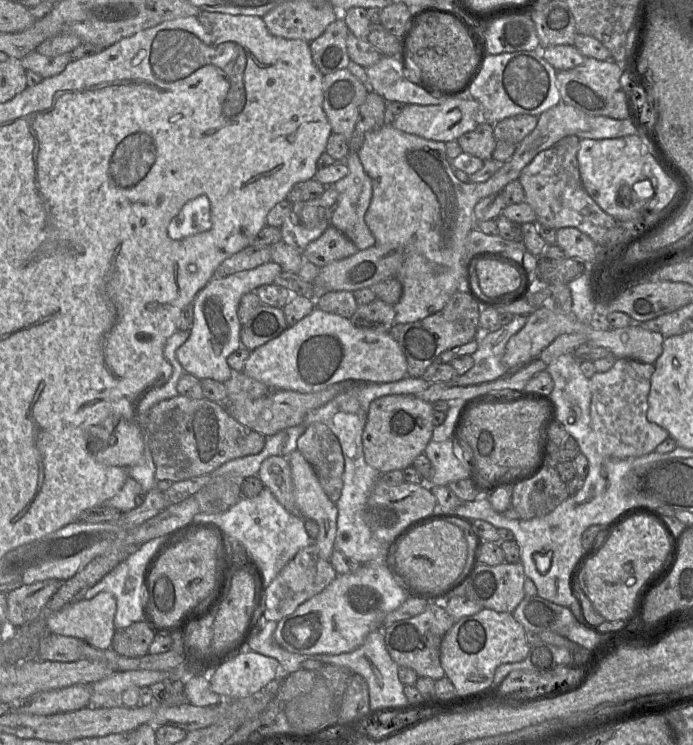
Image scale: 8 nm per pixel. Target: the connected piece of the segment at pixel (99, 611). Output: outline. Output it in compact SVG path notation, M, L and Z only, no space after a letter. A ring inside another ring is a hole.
M100 592L91 599L81 599L47 617L48 633L75 637L95 648L109 649L116 631L116 605L116 598L110 592Z

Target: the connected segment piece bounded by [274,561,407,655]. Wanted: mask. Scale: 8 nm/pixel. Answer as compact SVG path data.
M381 561L365 563L355 573L337 574L323 591L278 621L274 640L287 651L302 655L351 652L361 646L371 632L383 629L387 614L406 600L404 591Z

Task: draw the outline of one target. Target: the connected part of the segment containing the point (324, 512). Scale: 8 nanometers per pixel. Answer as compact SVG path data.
M298 450L291 452L286 458L291 466L293 494L296 507L302 518L309 518L317 522L319 526L319 534L316 539L318 553L322 559L330 561L335 548L335 538L337 534L337 506L324 491L312 465Z

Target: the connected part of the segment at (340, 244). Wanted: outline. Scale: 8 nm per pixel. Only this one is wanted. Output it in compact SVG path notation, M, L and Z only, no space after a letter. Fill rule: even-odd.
M333 226L310 242L302 256L318 267L347 258L358 251L354 243Z

